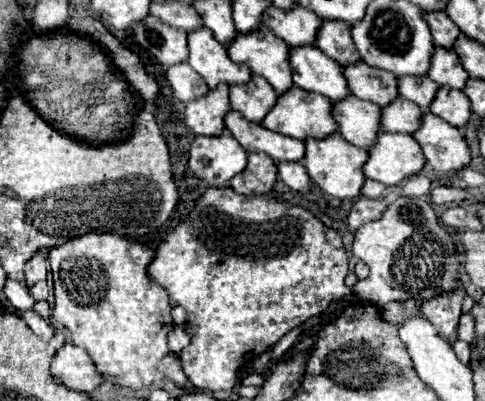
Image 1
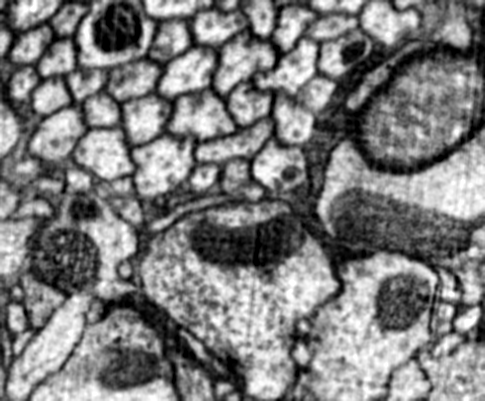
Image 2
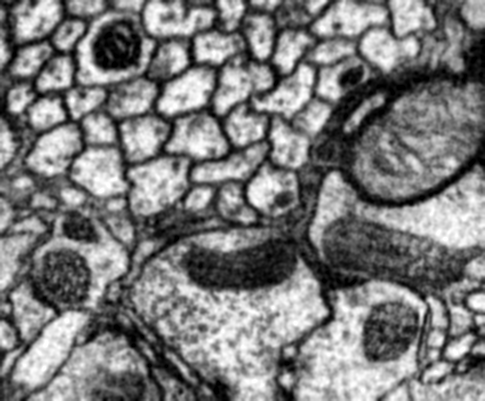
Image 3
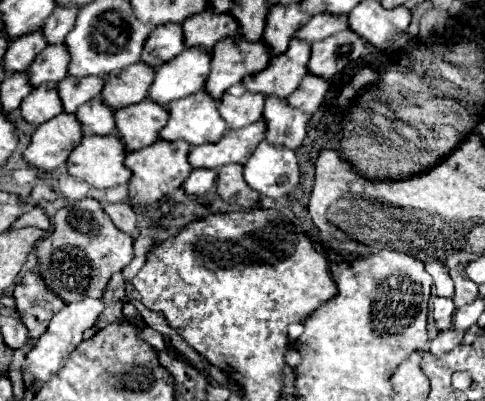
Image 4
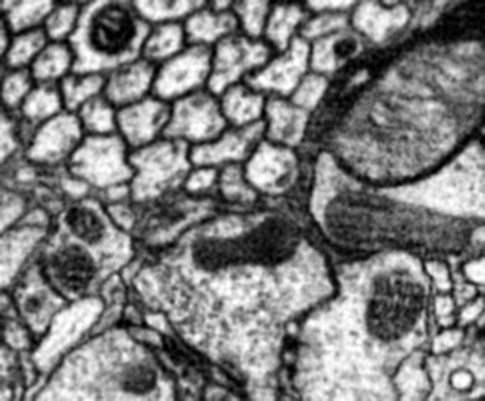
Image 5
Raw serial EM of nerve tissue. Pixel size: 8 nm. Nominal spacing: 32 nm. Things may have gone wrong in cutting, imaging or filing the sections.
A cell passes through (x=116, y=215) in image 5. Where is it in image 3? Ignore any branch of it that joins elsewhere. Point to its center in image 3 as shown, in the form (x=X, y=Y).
(x=122, y=228)

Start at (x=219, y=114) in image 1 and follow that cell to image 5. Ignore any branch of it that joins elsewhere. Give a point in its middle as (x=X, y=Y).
(x=287, y=126)

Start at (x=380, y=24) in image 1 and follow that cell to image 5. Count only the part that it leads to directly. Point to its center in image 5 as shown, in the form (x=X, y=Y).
(x=107, y=34)

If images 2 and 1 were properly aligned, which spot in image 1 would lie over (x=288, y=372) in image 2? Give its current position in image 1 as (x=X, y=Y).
(x=192, y=360)

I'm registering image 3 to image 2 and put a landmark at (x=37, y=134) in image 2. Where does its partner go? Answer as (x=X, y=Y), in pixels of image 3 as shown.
(x=31, y=152)

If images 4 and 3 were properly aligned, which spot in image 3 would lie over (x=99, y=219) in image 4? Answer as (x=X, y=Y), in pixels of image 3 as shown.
(x=98, y=228)

